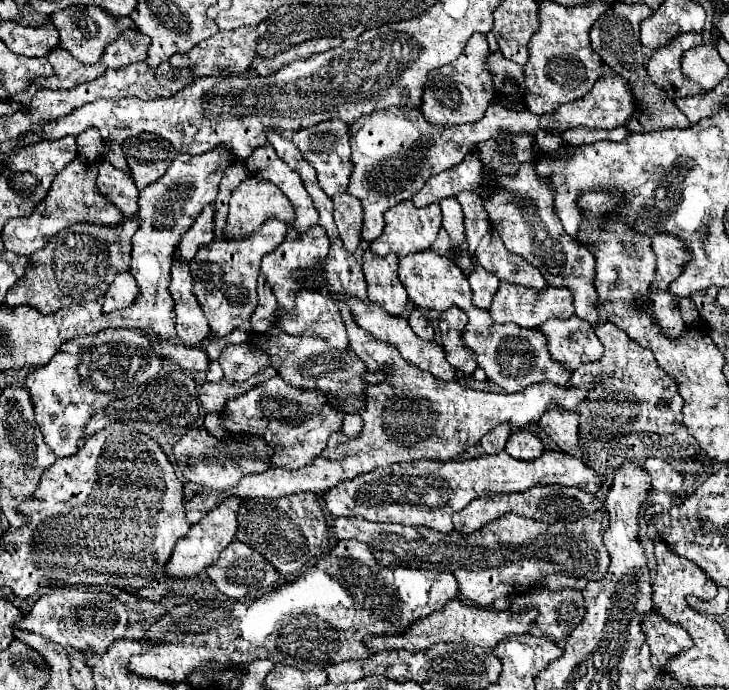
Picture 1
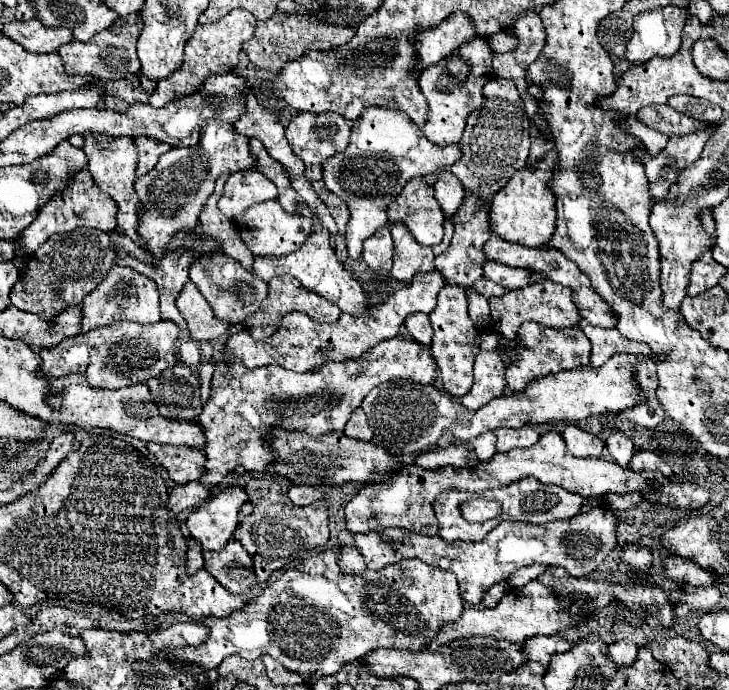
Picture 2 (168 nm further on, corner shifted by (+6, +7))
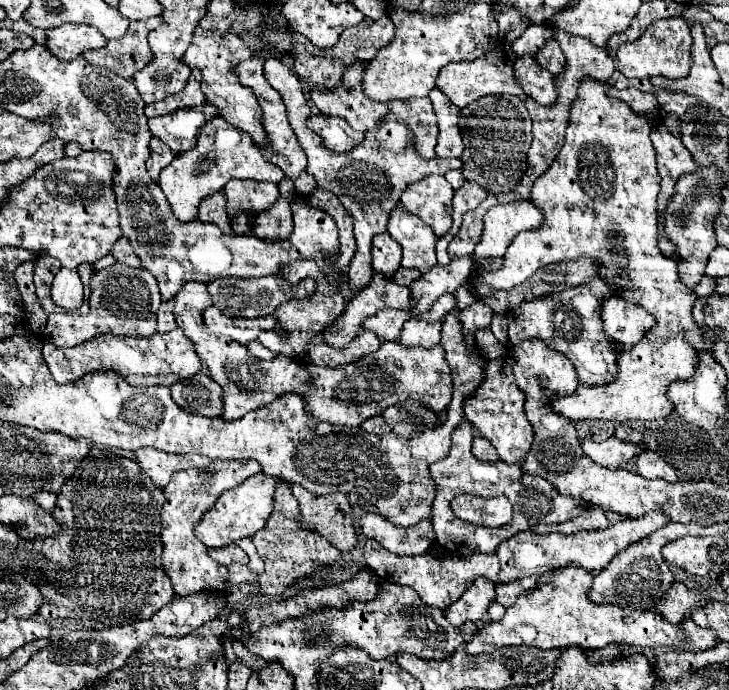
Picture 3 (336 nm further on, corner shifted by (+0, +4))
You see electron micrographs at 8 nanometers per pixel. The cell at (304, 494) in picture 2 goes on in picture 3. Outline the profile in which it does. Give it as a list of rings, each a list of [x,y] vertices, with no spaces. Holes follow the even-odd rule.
[[[300,485],[291,486],[294,497],[300,503],[300,525],[318,529],[338,551],[350,553],[358,541],[358,531],[352,525],[352,509],[344,493],[330,493],[318,497],[308,493]]]

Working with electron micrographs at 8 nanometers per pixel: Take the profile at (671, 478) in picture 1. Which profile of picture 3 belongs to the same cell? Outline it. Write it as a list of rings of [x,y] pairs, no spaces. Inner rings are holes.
[[[646,450],[636,457],[638,473],[646,479],[666,479],[666,481],[678,481],[676,469],[668,465],[658,453]]]

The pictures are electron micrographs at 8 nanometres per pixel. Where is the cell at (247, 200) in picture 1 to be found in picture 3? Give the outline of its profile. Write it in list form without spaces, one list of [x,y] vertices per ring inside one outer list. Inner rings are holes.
[[[234,179],[226,183],[226,211],[230,217],[238,217],[242,213],[258,213],[268,209],[278,201],[278,185],[262,183],[252,179]]]

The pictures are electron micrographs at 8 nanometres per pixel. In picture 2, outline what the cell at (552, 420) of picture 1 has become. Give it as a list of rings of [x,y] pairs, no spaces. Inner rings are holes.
[[[566,426],[562,436],[564,436],[564,442],[566,442],[570,454],[580,456],[580,458],[584,458],[584,456],[600,456],[600,452],[606,446],[604,440],[596,438],[594,434],[586,432],[586,430],[578,428],[578,426]]]

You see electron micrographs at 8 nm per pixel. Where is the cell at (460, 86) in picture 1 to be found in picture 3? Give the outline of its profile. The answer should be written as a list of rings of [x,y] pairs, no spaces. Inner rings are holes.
[[[432,89],[430,91],[430,101],[434,105],[434,113],[438,117],[438,145],[436,145],[436,155],[438,157],[460,157],[464,151],[464,141],[462,141],[462,129],[460,129],[460,109],[440,91]]]

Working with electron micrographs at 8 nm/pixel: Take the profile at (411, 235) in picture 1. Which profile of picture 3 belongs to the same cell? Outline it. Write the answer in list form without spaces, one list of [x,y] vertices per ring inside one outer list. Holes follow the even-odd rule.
[[[428,175],[412,183],[402,193],[400,205],[430,225],[436,237],[444,237],[452,227],[452,217],[446,213],[446,205],[452,203],[452,195],[454,189],[442,175]]]

